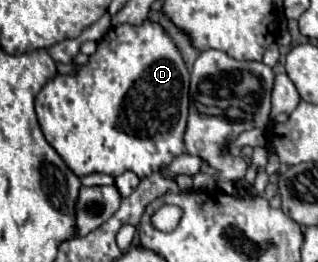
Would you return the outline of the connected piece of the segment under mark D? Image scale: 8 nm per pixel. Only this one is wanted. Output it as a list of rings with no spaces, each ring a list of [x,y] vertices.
[[[146,18],[140,26],[118,24],[110,28],[86,66],[48,80],[36,96],[36,114],[46,140],[76,176],[100,172],[116,178],[130,170],[138,178],[146,178],[184,152],[182,134],[188,118],[188,84],[190,74],[174,40],[158,22]]]

